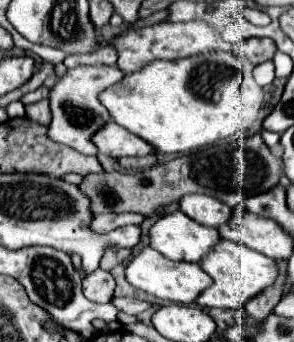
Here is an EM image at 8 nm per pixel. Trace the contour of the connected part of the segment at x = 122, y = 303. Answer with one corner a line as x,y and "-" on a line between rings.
114,298
114,300
110,300
110,302
112,302
120,312
134,314
134,316
138,316
142,310
150,308
148,302
142,302
142,300
138,300
138,298

